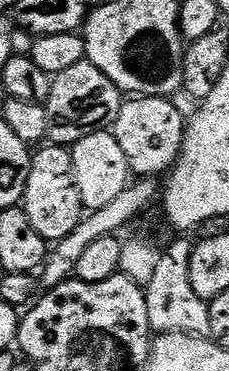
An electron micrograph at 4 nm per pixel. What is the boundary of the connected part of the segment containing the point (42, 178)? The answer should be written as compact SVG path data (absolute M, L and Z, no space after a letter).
M45 145L38 151L41 152L33 155L23 206L31 217L31 225L35 225L35 231L50 244L56 245L77 228L86 209L81 204L79 189L73 176L72 150L65 145Z

